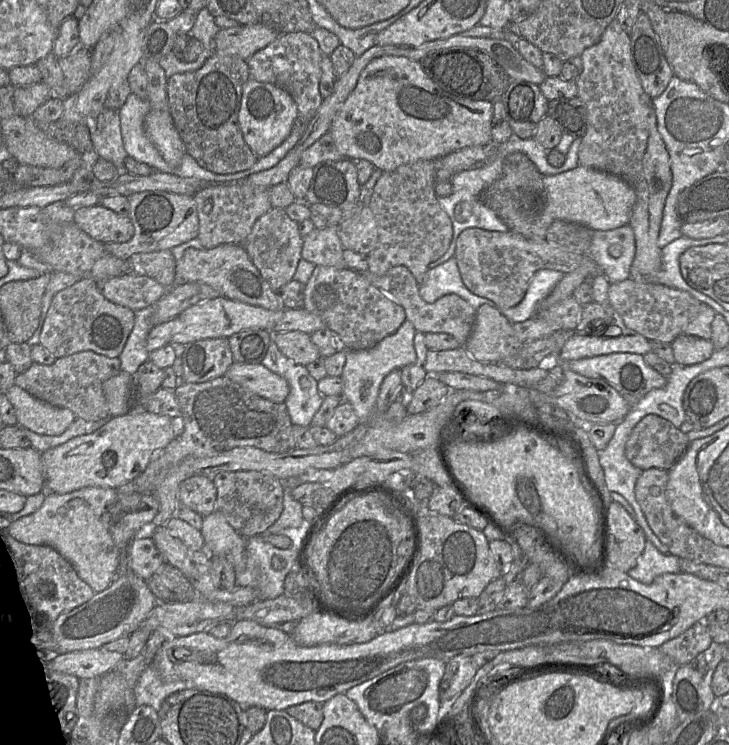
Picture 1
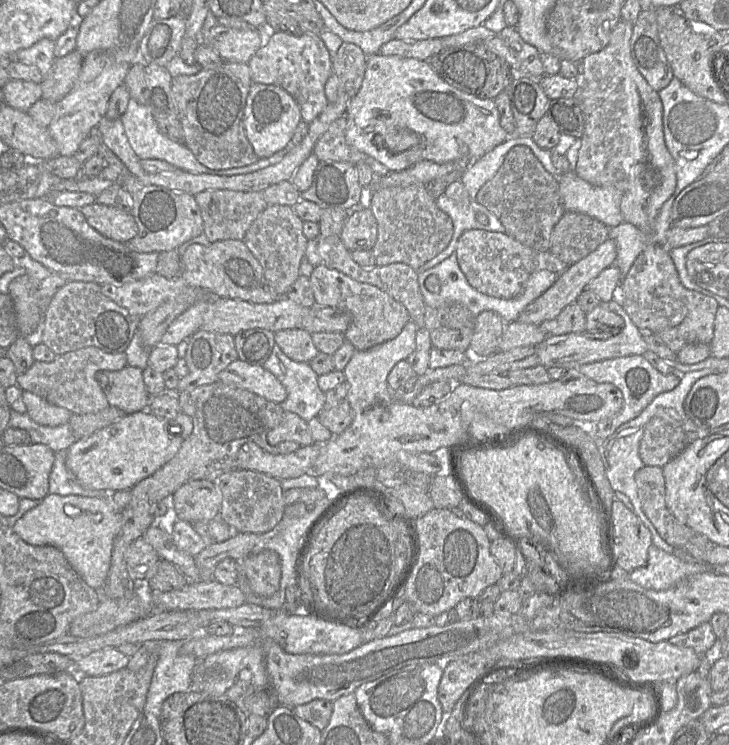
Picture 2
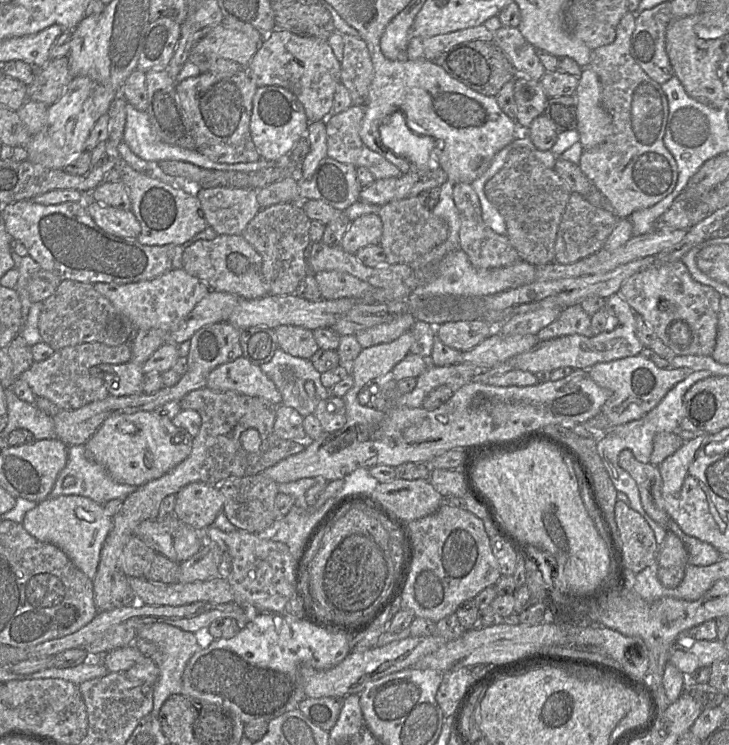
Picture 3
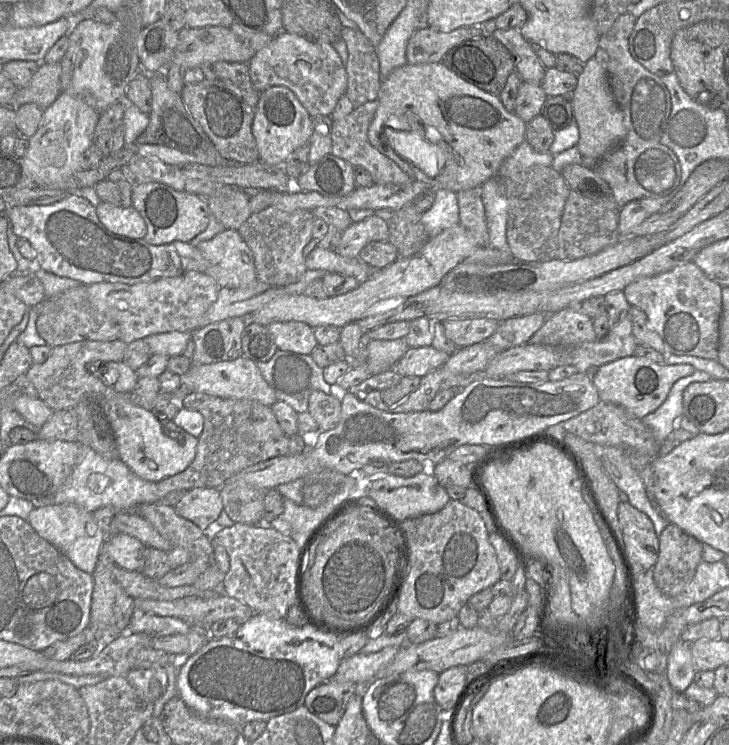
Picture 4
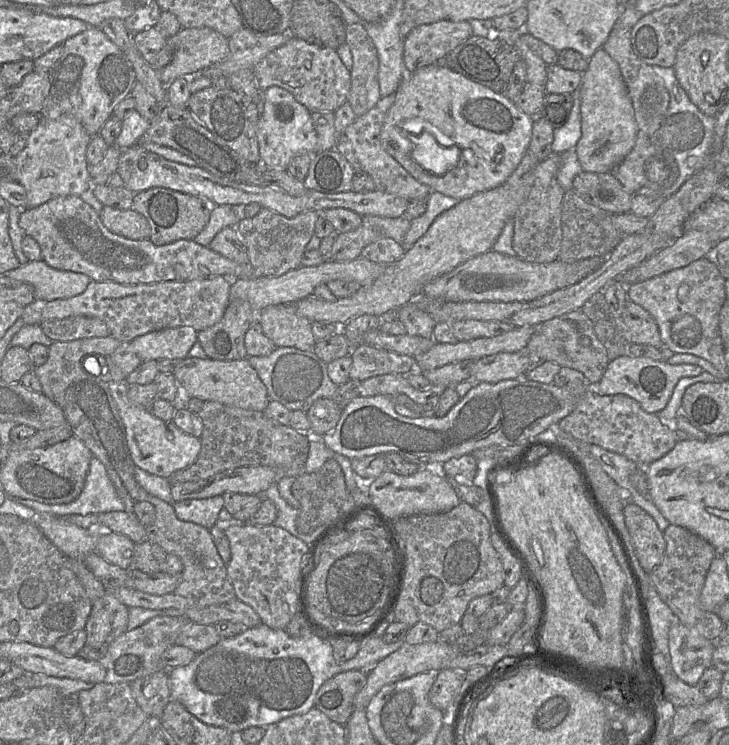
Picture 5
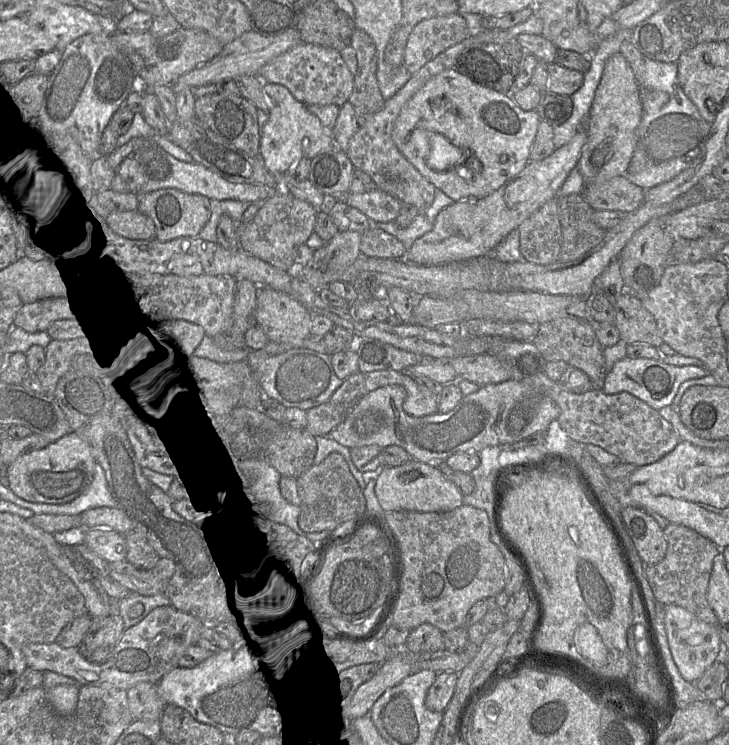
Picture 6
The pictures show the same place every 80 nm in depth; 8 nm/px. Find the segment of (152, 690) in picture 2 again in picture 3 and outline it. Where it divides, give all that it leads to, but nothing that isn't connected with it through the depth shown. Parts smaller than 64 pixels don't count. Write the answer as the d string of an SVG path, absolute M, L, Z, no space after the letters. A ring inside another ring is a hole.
M155 622L137 627L137 638L145 639L157 645L157 651L150 656L159 667L159 677L153 688L153 708L151 714L158 717L165 700L173 694L181 694L182 676L191 657L199 650L199 644L192 632L172 626L166 622Z

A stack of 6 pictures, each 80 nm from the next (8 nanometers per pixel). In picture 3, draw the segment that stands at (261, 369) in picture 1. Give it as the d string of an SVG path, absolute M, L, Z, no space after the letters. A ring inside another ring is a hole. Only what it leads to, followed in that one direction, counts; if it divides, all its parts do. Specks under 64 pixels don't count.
M244 357L221 364L213 369L206 387L215 391L233 391L247 396L259 397L275 405L282 404L282 396L274 382Z

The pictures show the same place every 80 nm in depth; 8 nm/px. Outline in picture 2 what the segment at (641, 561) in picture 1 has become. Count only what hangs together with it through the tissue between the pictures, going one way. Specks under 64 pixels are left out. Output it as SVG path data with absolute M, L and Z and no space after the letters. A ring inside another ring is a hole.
M652 544L648 550L647 563L630 572L629 578L645 589L664 591L689 576L709 571L710 567L704 563L686 562Z

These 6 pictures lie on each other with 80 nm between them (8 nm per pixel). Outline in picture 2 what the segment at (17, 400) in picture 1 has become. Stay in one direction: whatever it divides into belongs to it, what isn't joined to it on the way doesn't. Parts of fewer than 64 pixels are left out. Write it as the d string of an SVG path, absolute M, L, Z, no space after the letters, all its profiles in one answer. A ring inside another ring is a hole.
M23 391L22 399L26 406L26 413L40 425L56 427L67 423L73 414L68 409L51 404L29 391Z

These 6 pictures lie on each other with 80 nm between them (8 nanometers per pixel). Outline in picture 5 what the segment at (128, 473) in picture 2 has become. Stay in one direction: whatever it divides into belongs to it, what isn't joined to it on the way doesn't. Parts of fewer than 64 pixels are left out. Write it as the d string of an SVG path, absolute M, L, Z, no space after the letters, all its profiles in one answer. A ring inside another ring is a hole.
M126 381L108 382L126 431L127 444L134 464L150 474L169 478L179 470L189 467L198 457L201 440L179 429L171 420L165 421L150 414L146 407L139 406L128 398Z

